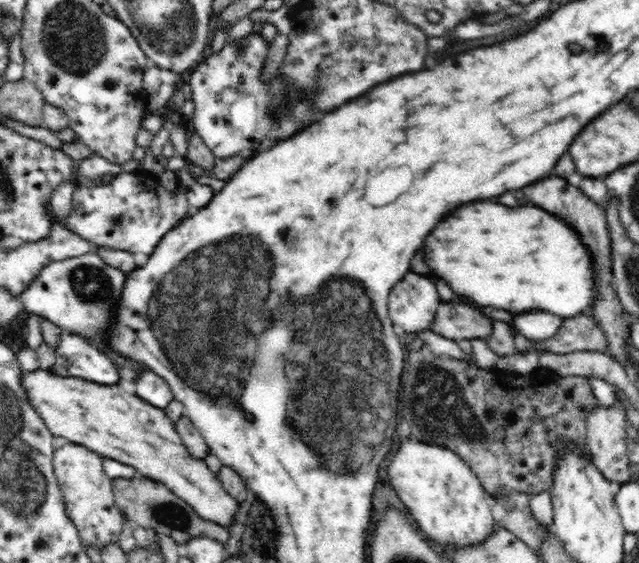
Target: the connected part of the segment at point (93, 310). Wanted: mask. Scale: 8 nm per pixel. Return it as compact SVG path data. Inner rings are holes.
M88 252L65 260L49 261L40 268L34 281L25 287L18 298L30 314L46 318L64 331L68 329L86 339L92 339L92 343L96 343L104 353L110 353L104 345L104 335L112 321L112 305L116 305L116 301L120 299L122 285L122 271L104 265L97 253Z

